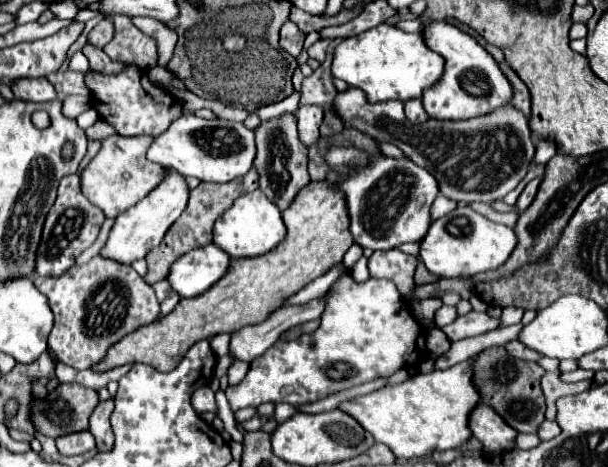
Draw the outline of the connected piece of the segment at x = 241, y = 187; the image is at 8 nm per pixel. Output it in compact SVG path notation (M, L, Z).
M251 169L247 175L243 175L243 177L239 177L239 179L233 179L231 183L223 183L223 185L221 185L221 183L199 183L199 185L191 191L191 199L189 199L187 209L185 209L185 211L181 213L181 217L169 227L167 235L163 237L163 243L147 253L147 257L145 257L145 259L147 259L147 273L145 273L145 277L143 277L145 283L155 285L157 281L167 279L171 265L173 265L183 253L213 243L213 223L215 223L215 219L221 217L223 211L229 209L231 203L233 203L237 197L241 197L241 195L245 195L245 193L251 193L251 191L255 191L257 187L259 187L259 177L257 177L255 169Z

